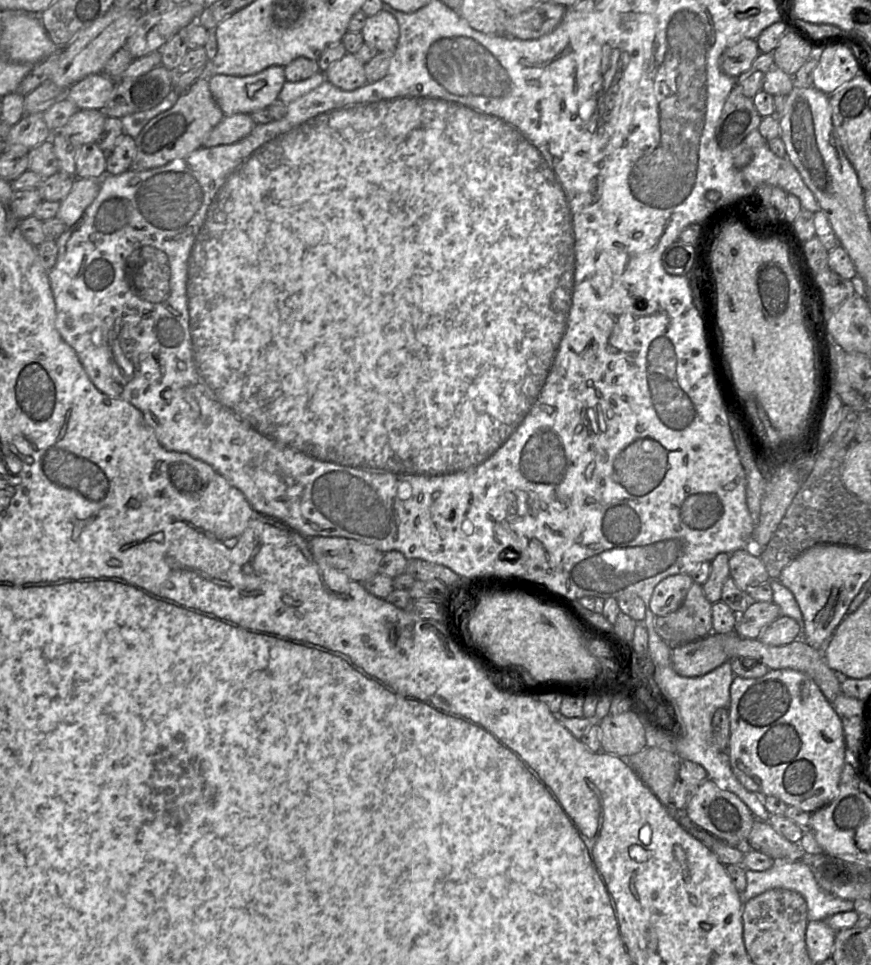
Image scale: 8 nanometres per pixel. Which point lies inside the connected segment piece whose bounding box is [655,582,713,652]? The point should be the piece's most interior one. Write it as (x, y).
(692, 620)

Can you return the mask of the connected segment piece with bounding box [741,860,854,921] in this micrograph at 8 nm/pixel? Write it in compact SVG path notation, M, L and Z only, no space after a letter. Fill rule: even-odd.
M774 860L773 866L766 871L746 869L746 879L746 889L741 893L743 903L767 890L784 888L798 892L805 899L808 921L825 920L834 914L854 910L854 901L839 898L823 890L811 868L799 860Z

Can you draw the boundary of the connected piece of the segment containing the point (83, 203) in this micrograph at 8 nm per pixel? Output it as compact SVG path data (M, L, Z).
M76 178L69 194L60 202L56 218L67 228L72 227L82 217L99 193L101 179Z

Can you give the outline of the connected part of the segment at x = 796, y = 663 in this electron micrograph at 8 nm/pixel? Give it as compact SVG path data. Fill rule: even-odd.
M735 632L724 635L723 649L729 659L750 657L767 665L770 670L793 669L805 673L818 685L823 695L830 703L833 703L837 696L842 693L842 683L839 681L837 672L828 666L823 655L823 650L813 648L803 638L783 646L769 646L762 643L758 638L742 638Z

